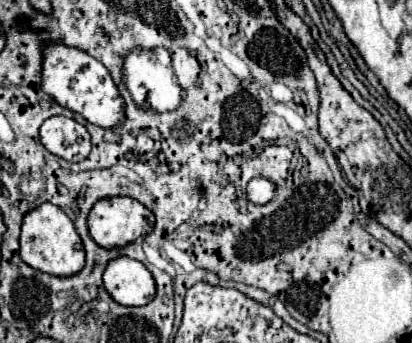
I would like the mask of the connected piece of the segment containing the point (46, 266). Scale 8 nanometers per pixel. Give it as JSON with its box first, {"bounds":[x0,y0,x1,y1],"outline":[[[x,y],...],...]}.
{"bounds":[20,202,84,278],"outline":[[[46,202],[24,216],[20,234],[20,258],[40,272],[64,278],[74,276],[84,268],[84,246],[72,220],[58,206]]]}

